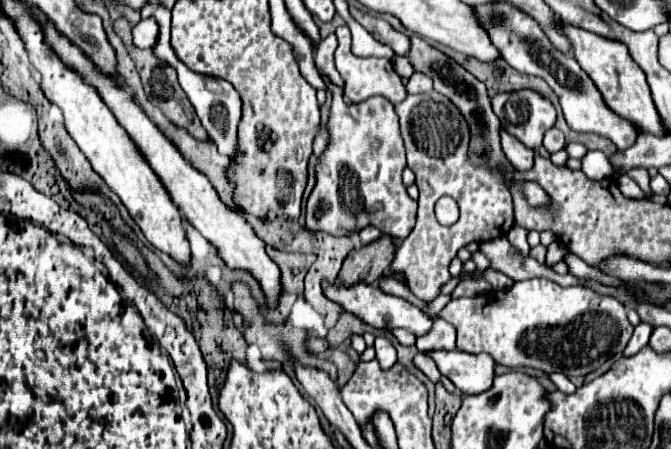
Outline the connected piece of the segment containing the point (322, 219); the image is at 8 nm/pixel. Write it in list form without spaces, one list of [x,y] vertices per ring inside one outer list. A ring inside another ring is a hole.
[[[327,79],[325,83],[329,91],[333,91],[331,119],[329,119],[331,145],[323,153],[317,165],[317,185],[307,201],[307,229],[325,231],[331,235],[349,235],[357,233],[367,225],[373,225],[381,233],[387,233],[403,241],[415,227],[417,201],[413,201],[407,195],[407,189],[401,181],[401,171],[405,167],[405,147],[399,133],[399,117],[395,113],[395,107],[385,97],[371,97],[363,103],[347,105],[343,101],[343,91],[331,85]]]

